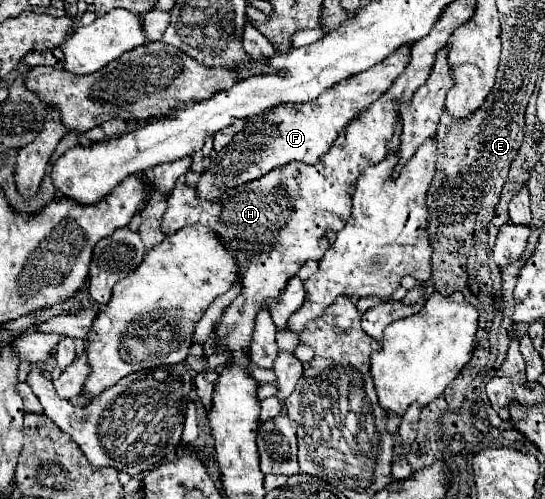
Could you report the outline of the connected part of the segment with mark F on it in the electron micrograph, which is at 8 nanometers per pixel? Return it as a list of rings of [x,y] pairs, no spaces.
[[[402,46],[402,50],[394,50],[394,54],[386,58],[386,62],[380,62],[370,70],[344,78],[342,82],[334,84],[330,90],[324,90],[324,94],[320,94],[314,102],[282,104],[270,108],[258,118],[248,118],[246,128],[240,134],[236,134],[234,140],[214,156],[210,168],[200,176],[196,184],[198,198],[214,202],[226,190],[262,178],[274,168],[286,166],[290,162],[304,162],[304,164],[318,162],[330,150],[334,138],[348,126],[348,122],[354,120],[364,108],[372,106],[406,70],[408,62],[410,62],[410,48]]]

